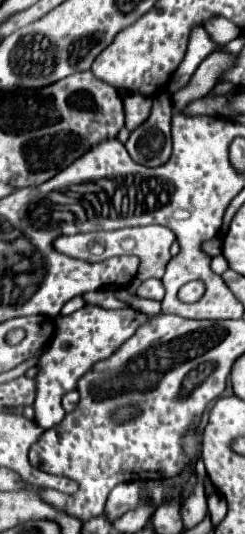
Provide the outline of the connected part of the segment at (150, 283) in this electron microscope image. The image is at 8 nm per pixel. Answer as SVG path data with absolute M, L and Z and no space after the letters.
M147 279L147 281L143 281L139 285L139 289L135 289L135 295L137 297L143 297L143 299L161 301L163 295L165 295L165 289L163 289L163 285L157 279Z

